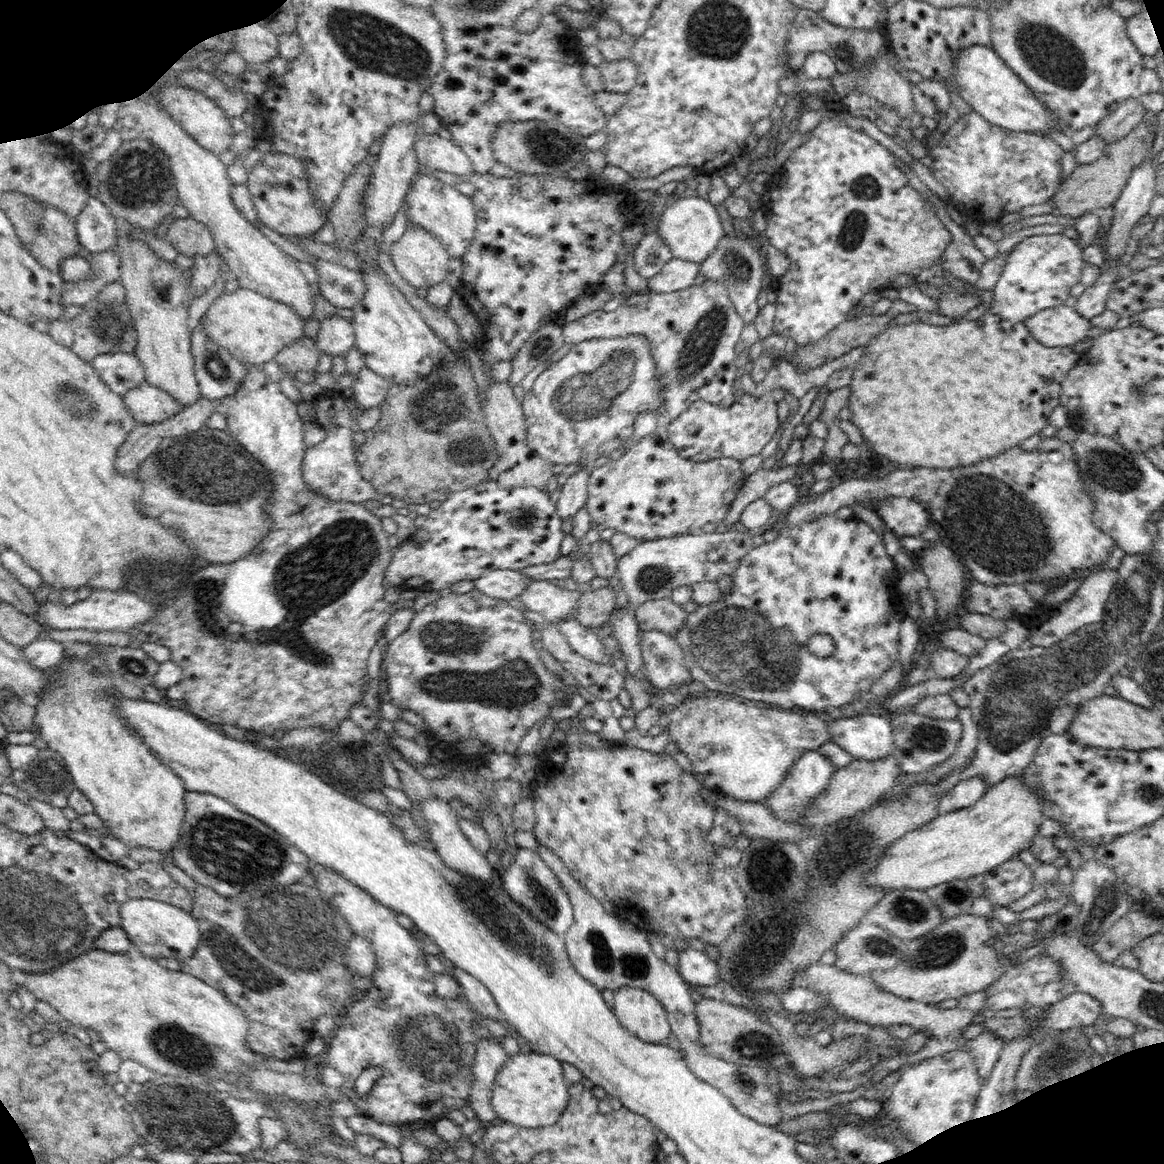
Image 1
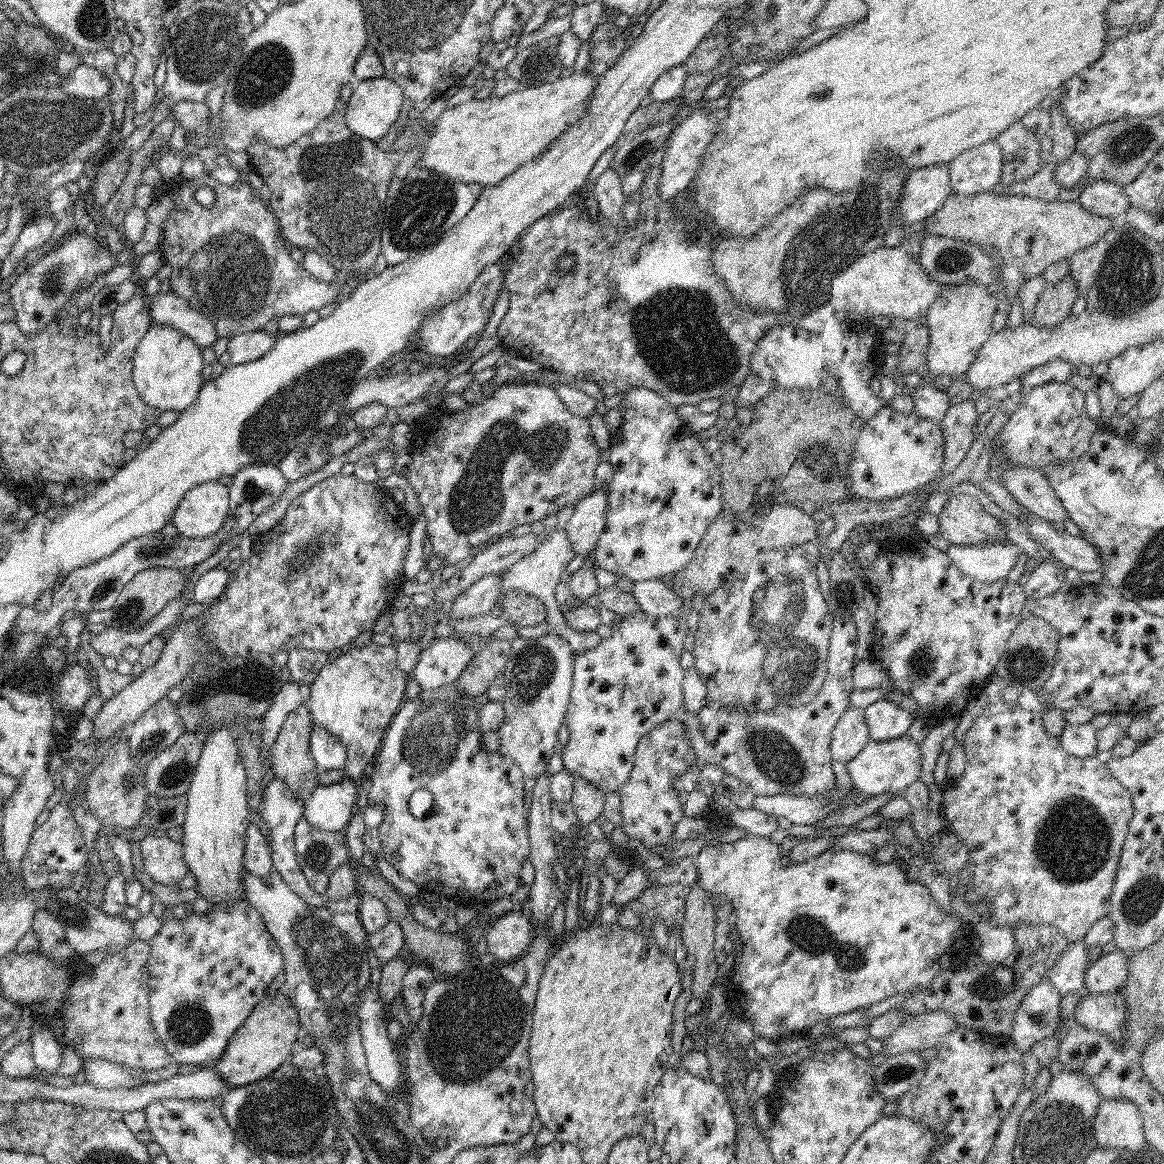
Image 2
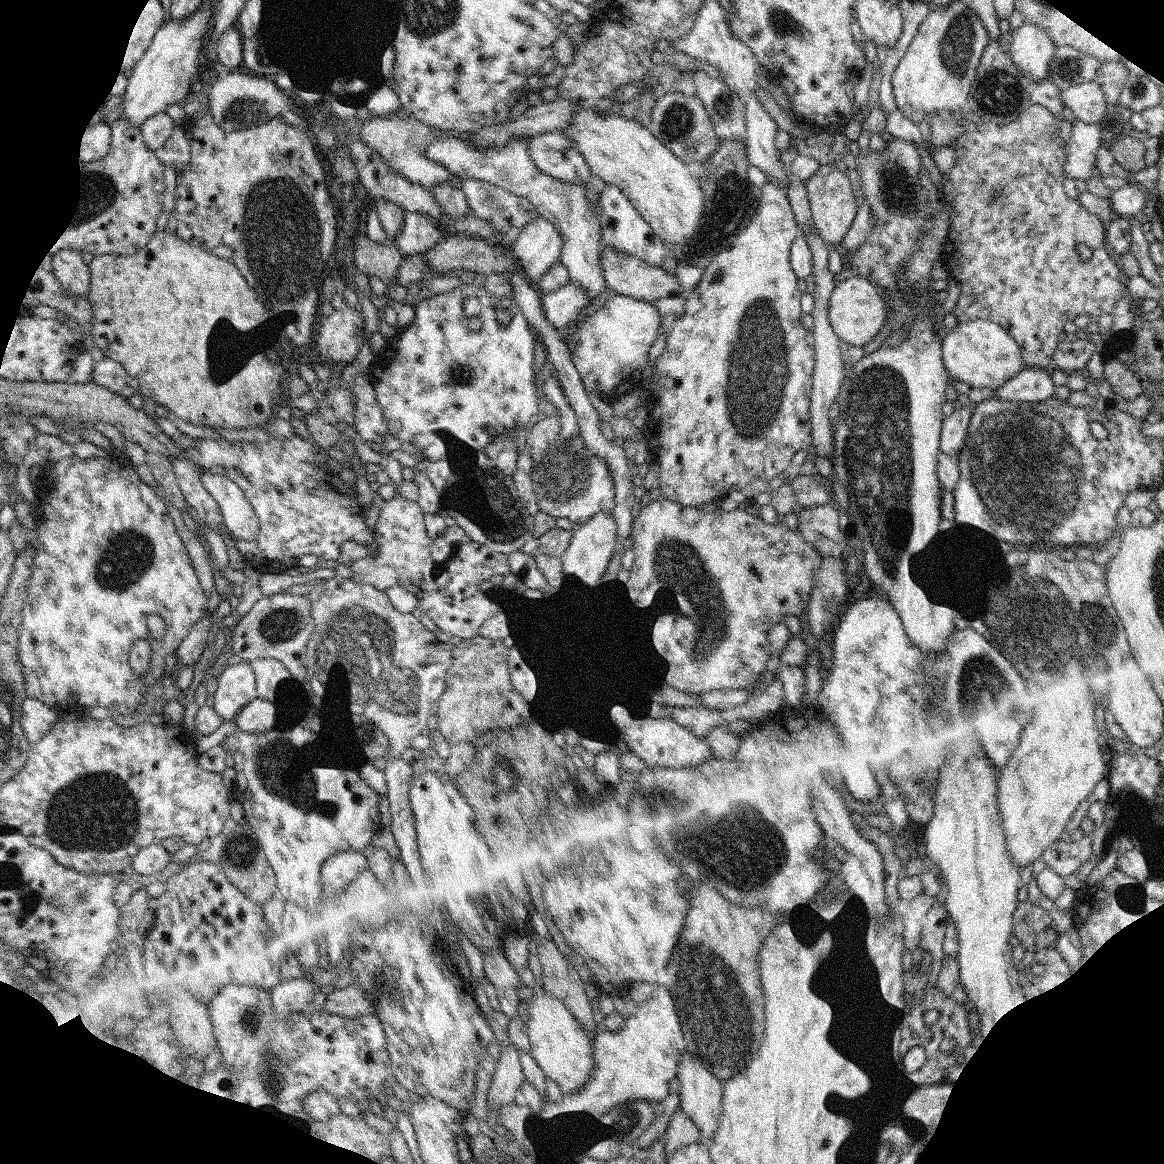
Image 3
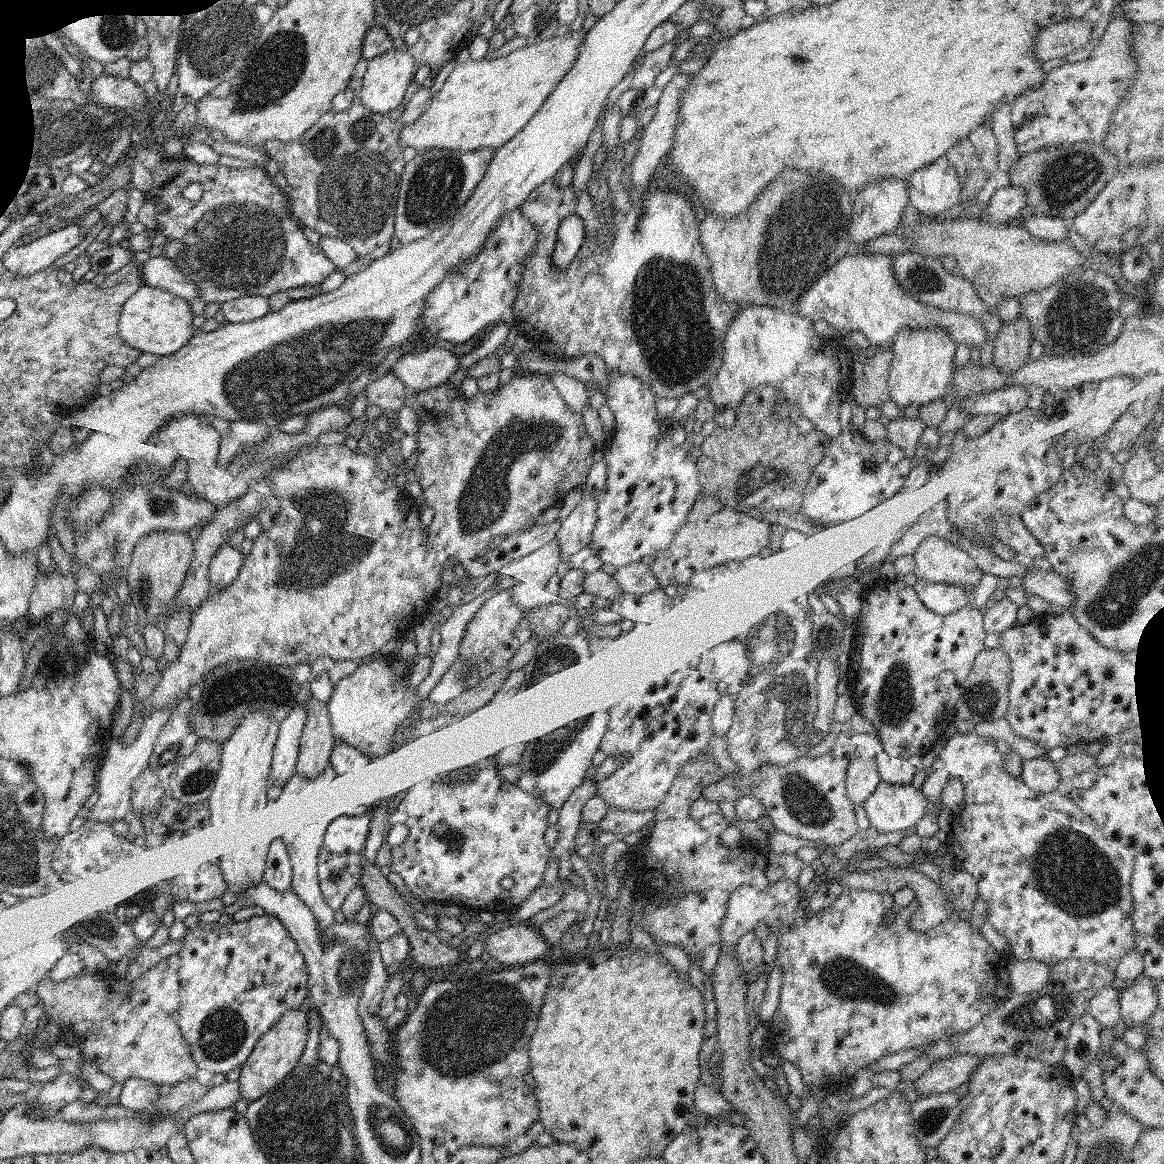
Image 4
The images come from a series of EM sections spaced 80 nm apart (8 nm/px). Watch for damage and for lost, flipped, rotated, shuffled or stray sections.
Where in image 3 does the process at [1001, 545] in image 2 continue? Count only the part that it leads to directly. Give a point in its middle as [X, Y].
[336, 872]

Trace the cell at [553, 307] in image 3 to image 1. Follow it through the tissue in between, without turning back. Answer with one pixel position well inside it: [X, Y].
[808, 777]

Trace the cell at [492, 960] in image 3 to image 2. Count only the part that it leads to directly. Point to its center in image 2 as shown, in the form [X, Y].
[930, 403]

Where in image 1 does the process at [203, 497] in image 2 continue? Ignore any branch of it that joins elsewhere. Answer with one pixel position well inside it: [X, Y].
[642, 1014]

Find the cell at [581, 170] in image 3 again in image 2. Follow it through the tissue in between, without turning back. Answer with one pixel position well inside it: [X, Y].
[257, 859]

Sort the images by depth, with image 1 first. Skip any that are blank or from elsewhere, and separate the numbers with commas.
1, 2, 4, 3

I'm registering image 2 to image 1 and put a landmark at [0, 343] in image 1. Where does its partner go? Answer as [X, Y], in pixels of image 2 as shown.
[1047, 60]

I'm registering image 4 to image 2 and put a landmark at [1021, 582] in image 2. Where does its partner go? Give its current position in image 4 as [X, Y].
[981, 613]

